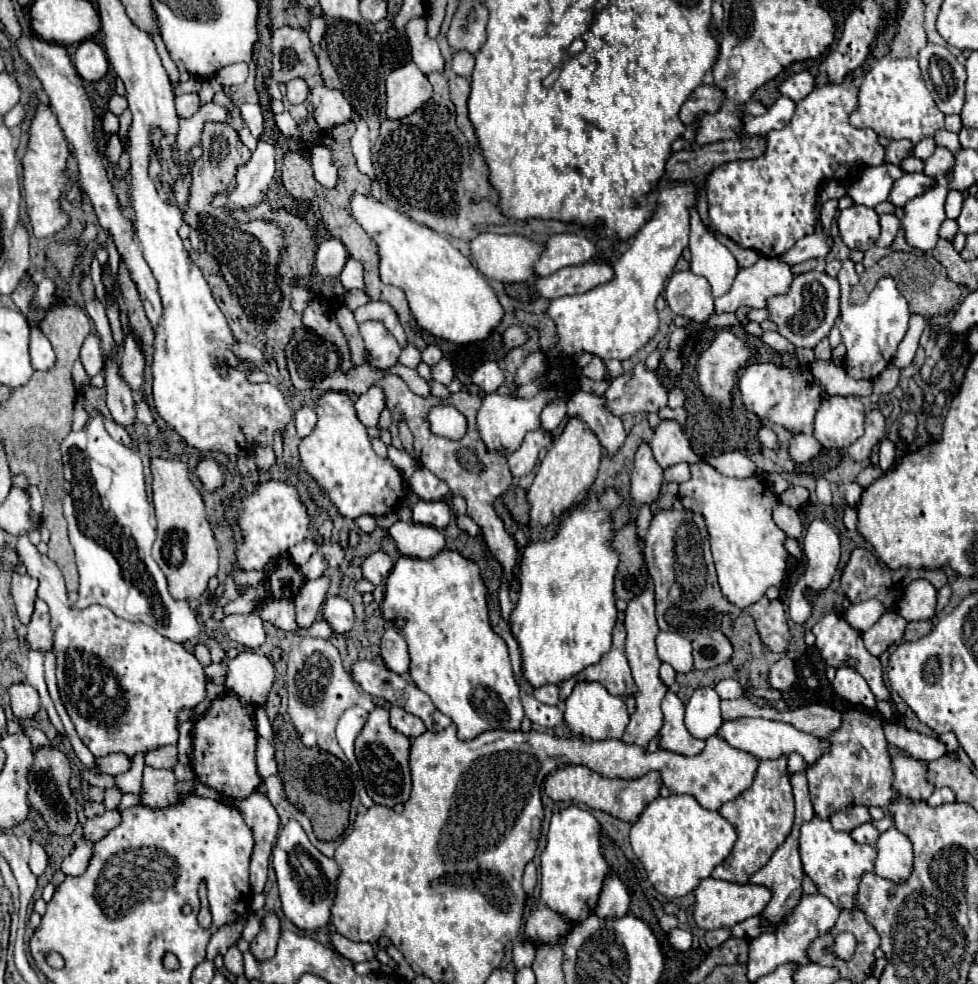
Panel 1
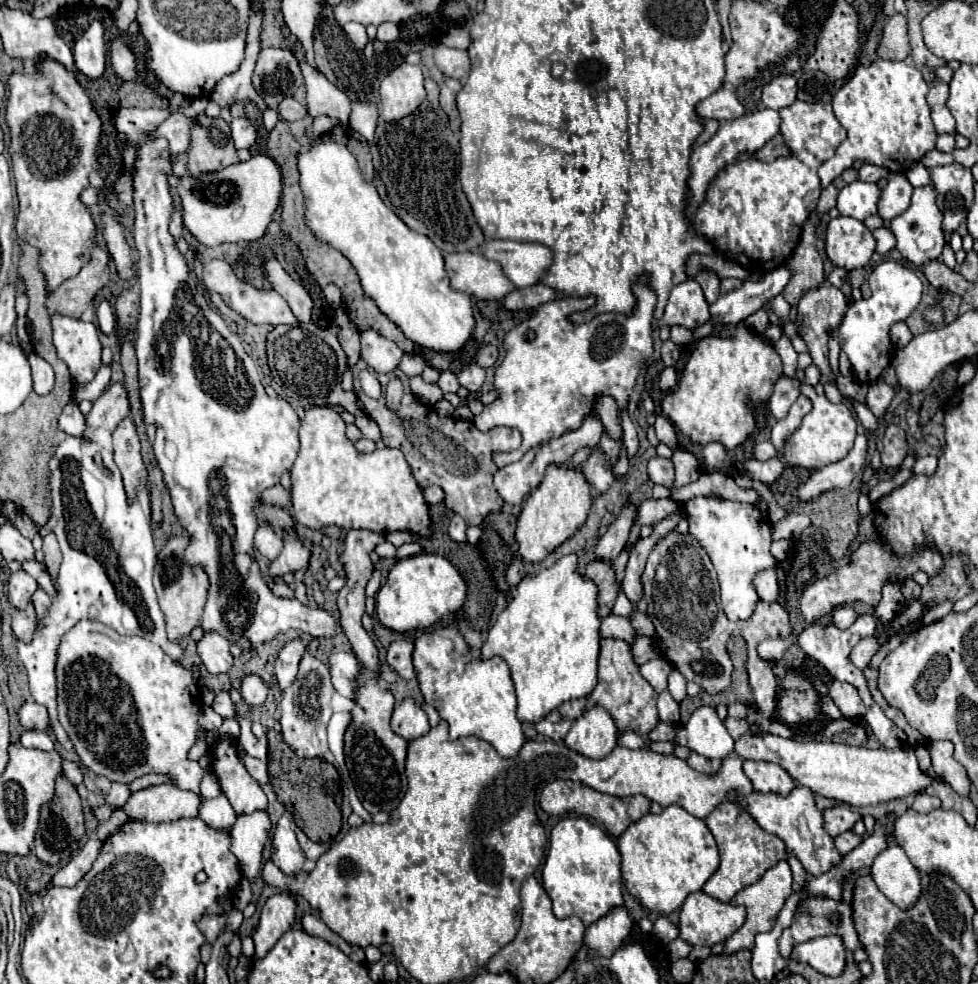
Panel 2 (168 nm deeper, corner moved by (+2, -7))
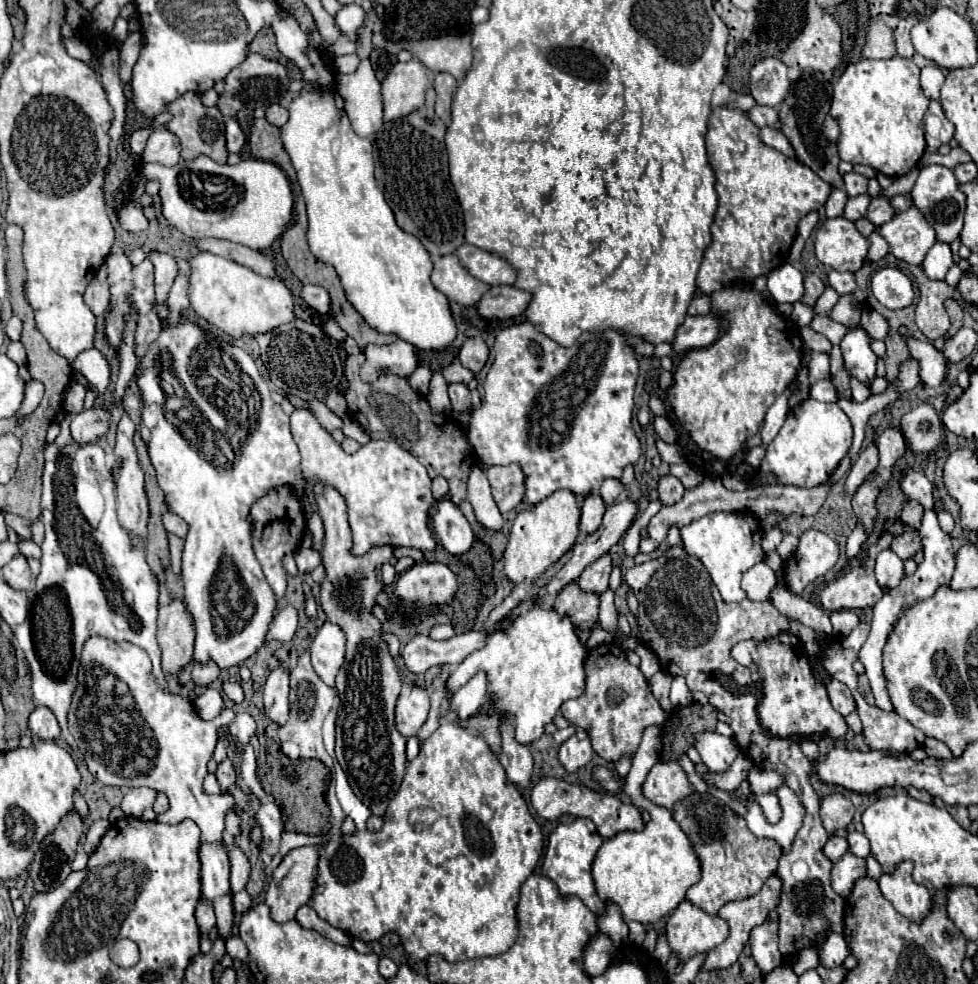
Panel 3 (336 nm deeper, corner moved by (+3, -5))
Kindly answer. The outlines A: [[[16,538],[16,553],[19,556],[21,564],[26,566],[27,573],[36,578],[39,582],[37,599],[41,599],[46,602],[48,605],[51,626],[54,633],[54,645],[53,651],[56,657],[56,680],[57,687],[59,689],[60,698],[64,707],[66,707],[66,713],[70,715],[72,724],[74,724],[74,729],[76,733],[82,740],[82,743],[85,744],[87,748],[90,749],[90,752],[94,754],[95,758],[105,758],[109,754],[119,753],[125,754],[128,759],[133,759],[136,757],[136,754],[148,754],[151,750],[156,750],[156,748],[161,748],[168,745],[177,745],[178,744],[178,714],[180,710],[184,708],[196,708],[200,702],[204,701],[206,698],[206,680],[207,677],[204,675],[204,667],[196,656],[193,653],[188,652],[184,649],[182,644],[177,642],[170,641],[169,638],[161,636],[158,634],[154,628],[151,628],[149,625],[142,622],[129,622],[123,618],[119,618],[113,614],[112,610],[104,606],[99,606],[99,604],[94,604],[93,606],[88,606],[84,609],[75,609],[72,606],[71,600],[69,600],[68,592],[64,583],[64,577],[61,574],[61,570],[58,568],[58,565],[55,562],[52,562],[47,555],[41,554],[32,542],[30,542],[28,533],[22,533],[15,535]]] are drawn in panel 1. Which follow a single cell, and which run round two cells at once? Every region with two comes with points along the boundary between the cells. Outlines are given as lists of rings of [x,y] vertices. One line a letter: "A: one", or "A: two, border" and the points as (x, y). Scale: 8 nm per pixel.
A: one

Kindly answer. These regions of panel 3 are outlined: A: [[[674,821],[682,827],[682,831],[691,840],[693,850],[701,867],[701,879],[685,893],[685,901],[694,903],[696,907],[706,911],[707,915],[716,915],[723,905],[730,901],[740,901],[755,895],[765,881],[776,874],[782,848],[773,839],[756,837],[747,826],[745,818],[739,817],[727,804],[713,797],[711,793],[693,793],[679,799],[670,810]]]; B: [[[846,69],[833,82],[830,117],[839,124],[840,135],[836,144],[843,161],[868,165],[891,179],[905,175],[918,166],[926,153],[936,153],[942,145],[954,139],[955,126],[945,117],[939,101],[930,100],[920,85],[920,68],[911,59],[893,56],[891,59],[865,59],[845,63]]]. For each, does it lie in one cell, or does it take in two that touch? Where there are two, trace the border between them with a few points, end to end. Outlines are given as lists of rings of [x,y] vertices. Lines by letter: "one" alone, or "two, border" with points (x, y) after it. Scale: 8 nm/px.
A: one
B: two, border (930, 100), (922, 116), (926, 151)

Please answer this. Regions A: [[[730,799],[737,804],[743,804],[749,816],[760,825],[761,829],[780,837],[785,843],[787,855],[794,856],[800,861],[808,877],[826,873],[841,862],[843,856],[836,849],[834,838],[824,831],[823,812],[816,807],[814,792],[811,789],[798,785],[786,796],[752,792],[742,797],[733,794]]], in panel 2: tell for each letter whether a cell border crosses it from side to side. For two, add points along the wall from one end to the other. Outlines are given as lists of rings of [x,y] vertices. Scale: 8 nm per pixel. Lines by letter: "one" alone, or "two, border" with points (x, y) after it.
A: one

